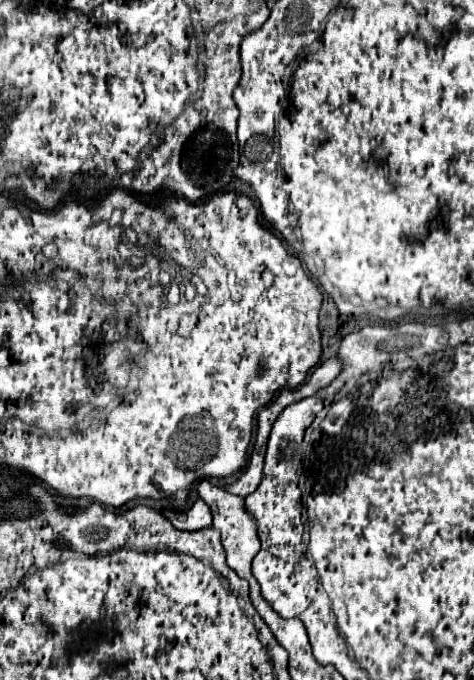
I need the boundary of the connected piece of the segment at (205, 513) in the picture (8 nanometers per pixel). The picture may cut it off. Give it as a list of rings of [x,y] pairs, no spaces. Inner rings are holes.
[[[196,500],[192,504],[192,508],[186,508],[184,512],[182,510],[166,510],[164,514],[178,530],[194,532],[194,530],[212,526],[212,512],[202,500]]]

